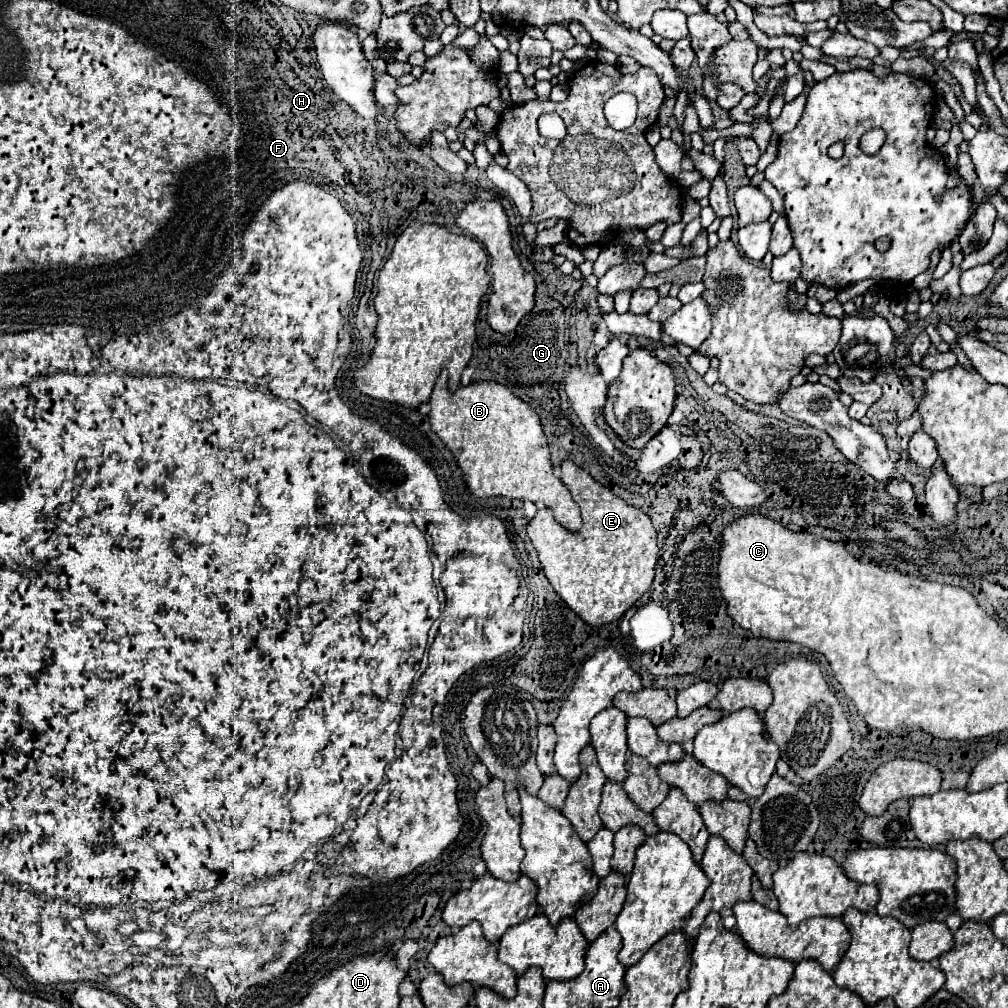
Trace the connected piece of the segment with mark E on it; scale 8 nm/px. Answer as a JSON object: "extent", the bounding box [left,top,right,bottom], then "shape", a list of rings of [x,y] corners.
{"extent":[528,460,658,626],"shape":[[[572,460],[562,462],[560,478],[572,490],[582,510],[582,528],[570,532],[556,524],[552,512],[538,510],[528,522],[528,538],[538,552],[542,570],[552,588],[582,620],[592,626],[616,622],[636,604],[654,580],[654,566],[658,560],[656,530],[648,514],[614,496]]]}

